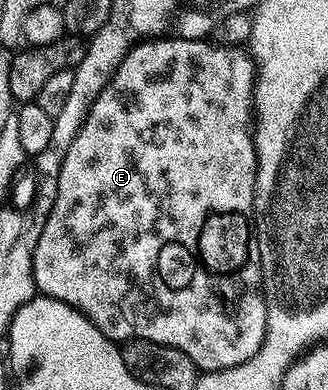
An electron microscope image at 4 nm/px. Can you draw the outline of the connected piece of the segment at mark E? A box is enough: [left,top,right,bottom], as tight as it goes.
[33,37,267,373]

